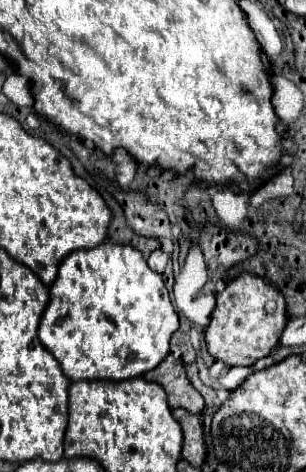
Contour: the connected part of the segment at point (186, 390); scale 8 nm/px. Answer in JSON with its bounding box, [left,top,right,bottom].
[144,356,204,414]

